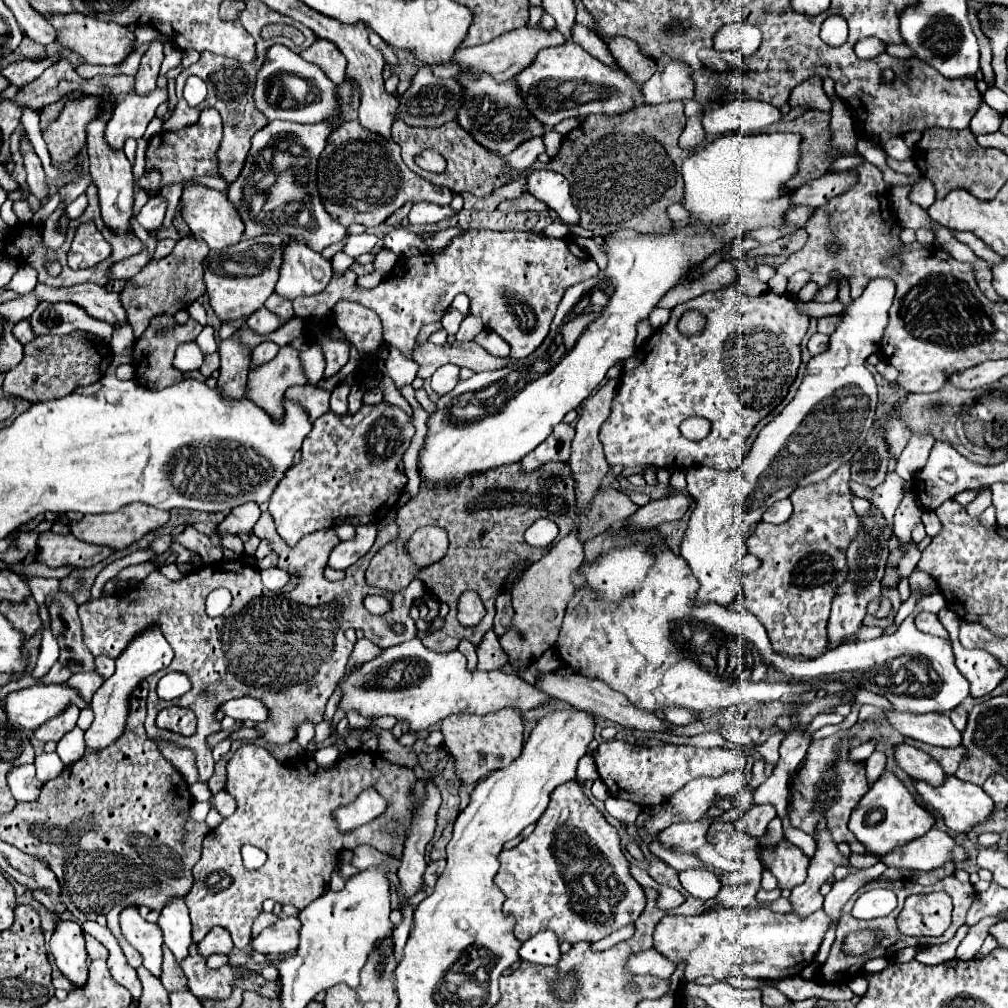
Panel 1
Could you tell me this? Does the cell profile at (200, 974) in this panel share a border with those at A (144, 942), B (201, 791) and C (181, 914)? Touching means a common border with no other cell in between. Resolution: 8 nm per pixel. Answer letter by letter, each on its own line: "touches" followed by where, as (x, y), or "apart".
A: apart
B: apart
C: touches (187, 952)

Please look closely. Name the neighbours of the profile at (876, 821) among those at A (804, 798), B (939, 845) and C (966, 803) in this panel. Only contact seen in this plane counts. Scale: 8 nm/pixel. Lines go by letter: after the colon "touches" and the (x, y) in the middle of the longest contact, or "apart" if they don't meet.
A: touches (848, 821)
B: touches (908, 841)
C: touches (929, 808)

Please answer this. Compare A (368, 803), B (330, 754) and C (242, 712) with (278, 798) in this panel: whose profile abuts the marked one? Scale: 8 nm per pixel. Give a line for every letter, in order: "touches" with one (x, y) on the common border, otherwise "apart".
A: touches (354, 800)
B: touches (323, 764)
C: apart

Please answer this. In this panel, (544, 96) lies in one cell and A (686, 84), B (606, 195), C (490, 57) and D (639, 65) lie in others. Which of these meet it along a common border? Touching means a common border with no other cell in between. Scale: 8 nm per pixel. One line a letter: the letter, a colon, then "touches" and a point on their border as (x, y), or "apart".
A: touches (641, 94)
B: touches (615, 114)
C: touches (538, 53)
D: touches (628, 73)

